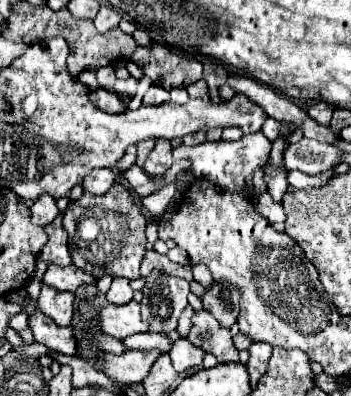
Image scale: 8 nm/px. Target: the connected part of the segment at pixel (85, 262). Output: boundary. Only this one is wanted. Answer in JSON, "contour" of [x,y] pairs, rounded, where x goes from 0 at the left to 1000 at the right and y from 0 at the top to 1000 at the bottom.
{"contour":[[[339,462],[288,497],[254,497],[242,487],[179,538],[179,573],[197,588],[208,664],[242,689],[265,689],[271,705],[288,705],[305,689],[356,705],[396,705],[396,669],[419,634],[413,563],[413,543],[396,518],[385,518],[379,492]]]}

